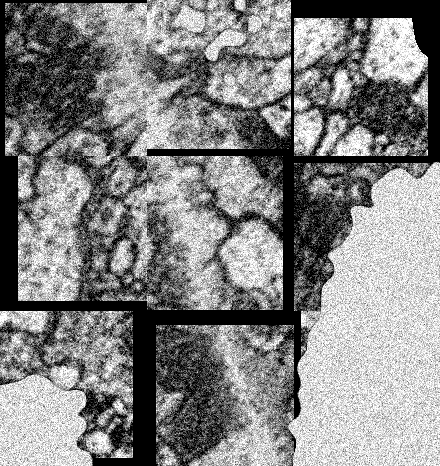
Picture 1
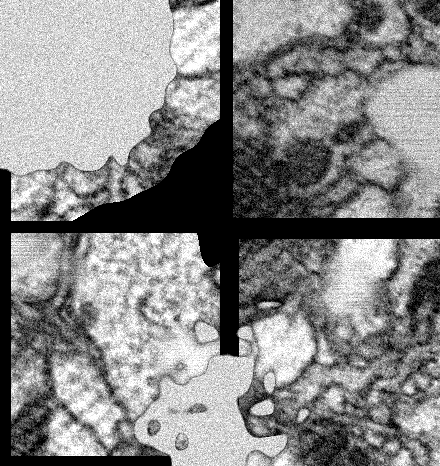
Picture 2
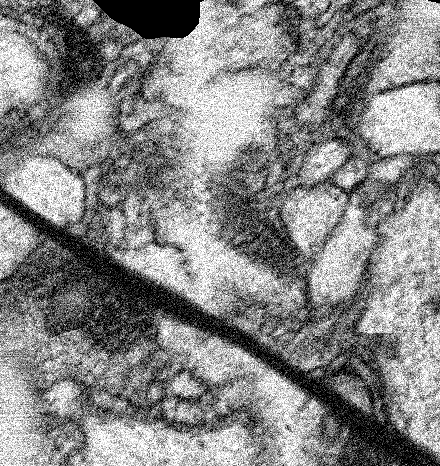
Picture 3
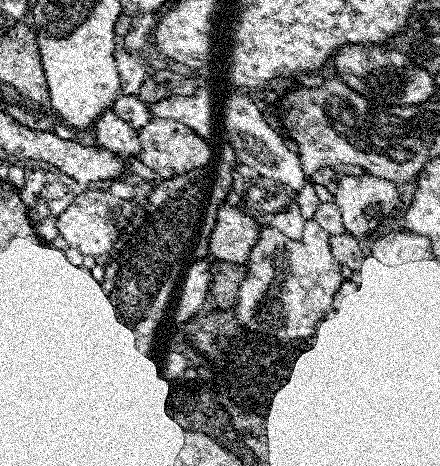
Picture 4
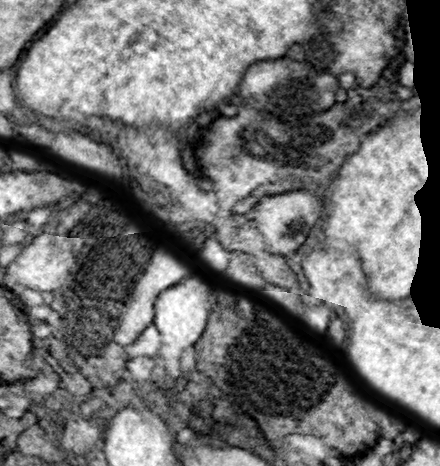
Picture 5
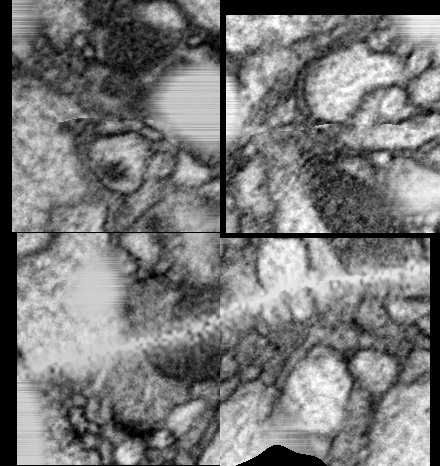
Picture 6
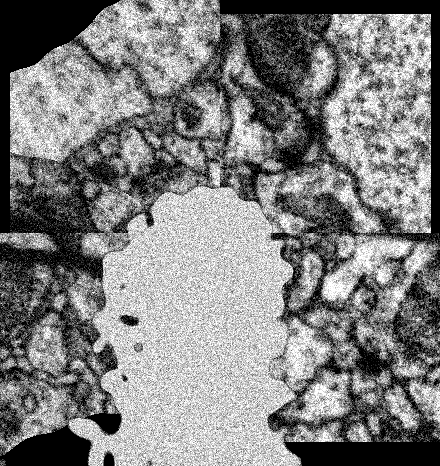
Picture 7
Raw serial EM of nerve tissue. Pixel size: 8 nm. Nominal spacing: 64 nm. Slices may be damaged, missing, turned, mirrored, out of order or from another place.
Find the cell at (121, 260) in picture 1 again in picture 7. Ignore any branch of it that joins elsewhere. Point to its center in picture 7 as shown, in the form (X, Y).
(140, 160)

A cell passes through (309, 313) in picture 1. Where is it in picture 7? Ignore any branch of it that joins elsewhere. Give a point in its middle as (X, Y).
(362, 298)

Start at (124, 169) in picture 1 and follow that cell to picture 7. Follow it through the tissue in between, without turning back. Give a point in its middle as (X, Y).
(214, 149)

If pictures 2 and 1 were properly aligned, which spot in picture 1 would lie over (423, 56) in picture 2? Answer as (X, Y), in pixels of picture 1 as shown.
(134, 129)

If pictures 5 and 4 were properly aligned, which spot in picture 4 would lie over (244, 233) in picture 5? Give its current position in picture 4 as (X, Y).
(321, 205)

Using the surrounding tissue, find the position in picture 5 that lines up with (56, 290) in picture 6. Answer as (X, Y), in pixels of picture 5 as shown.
(406, 350)

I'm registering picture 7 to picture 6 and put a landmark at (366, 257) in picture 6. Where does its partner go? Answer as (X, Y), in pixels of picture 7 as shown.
(423, 316)

